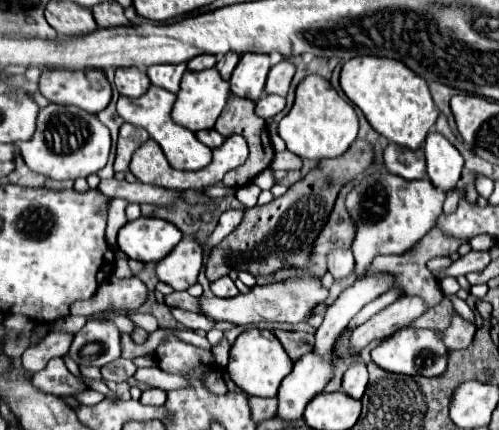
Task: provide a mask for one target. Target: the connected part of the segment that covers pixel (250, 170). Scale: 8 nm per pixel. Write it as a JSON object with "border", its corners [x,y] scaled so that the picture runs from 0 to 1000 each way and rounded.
{"border":[[[471,219],[459,223],[455,233],[455,247],[447,251],[447,265],[435,274],[435,288],[431,288],[431,302],[447,316],[459,316],[459,312],[483,312],[495,335],[499,335],[499,367],[487,386],[475,386],[471,395],[455,400],[451,414],[447,414],[447,428],[459,433],[459,437],[483,437],[499,423],[507,423],[507,414],[527,400],[531,391],[539,391],[551,353],[547,353],[547,340],[543,340],[543,326],[539,326],[539,307],[535,307],[535,293],[531,293],[531,279],[519,274],[511,265],[511,237],[503,237],[499,228],[479,228]]]}

